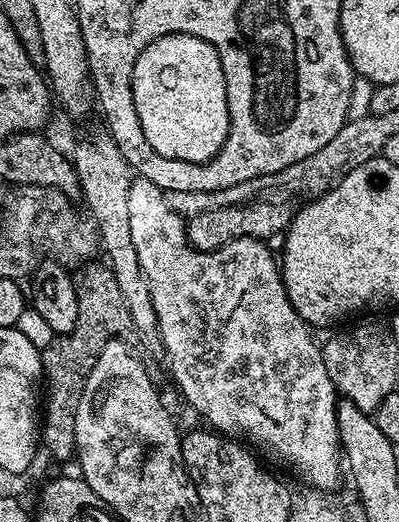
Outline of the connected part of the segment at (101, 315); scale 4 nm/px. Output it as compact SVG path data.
M84 262L79 275L74 276L79 316L73 333L52 338L52 343L42 348L43 383L45 384L45 406L41 411L41 443L51 450L55 459L71 459L75 453L75 414L81 401L83 386L91 372L91 364L99 348L111 338L115 323L124 322L125 308L117 277L110 266Z

